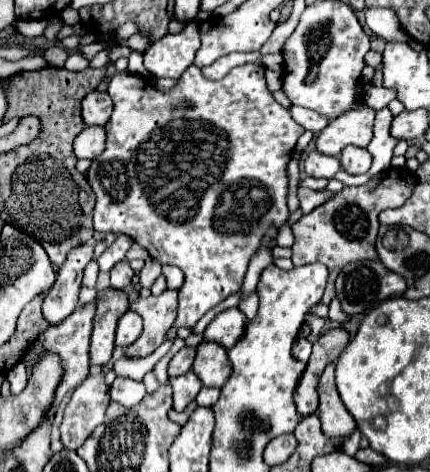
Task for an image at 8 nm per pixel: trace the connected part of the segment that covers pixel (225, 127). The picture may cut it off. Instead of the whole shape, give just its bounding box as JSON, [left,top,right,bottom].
[87,63,303,341]

